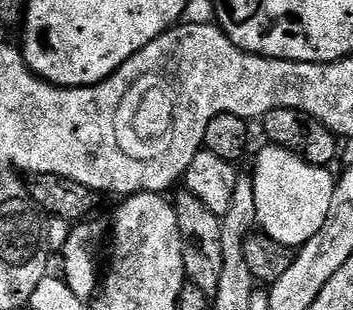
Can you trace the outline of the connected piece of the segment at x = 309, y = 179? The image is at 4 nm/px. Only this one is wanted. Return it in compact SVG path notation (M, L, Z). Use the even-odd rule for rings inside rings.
M264 145L252 171L255 208L262 233L283 246L300 248L322 229L334 198L336 177L329 168L316 167L288 148Z

